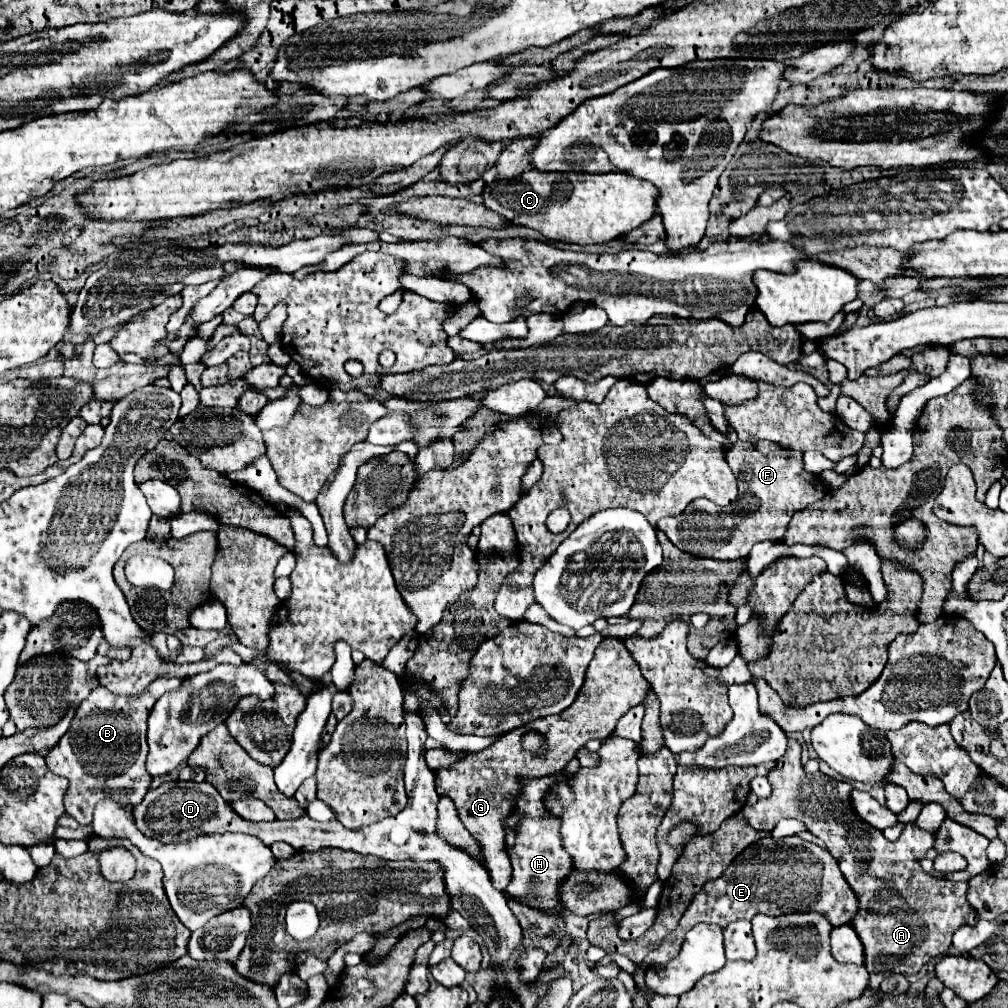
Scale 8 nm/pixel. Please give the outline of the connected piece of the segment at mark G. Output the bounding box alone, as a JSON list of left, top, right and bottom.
[435,638,649,892]

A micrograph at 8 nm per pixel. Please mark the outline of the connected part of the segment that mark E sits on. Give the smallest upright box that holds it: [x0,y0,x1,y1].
[645,836,857,962]

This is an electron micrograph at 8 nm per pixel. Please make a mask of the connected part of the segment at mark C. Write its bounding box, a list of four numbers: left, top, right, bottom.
[483,172,659,244]

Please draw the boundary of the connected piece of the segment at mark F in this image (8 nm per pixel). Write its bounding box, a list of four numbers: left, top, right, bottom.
[659,442,827,560]

